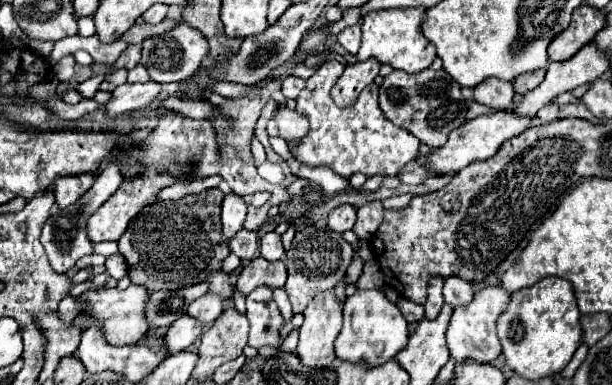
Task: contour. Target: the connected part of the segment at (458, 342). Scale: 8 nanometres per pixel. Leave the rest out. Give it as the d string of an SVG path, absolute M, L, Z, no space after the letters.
M485 286L479 288L473 296L473 300L467 306L457 306L451 314L449 328L447 328L447 346L451 350L451 356L459 362L465 358L473 358L477 362L491 362L501 354L501 344L495 332L495 322L499 318L499 312L507 306L507 290L501 286Z

